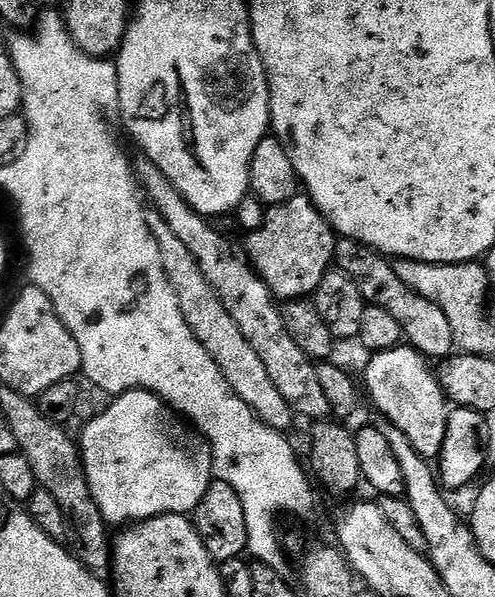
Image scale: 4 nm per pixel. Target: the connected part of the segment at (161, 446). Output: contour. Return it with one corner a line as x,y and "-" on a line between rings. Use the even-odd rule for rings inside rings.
127,390
124,394
115,395
109,402
112,403
97,418
90,419
78,435
84,478
104,520
108,524
135,524
163,514
188,516
195,512
214,481
211,446
151,390

